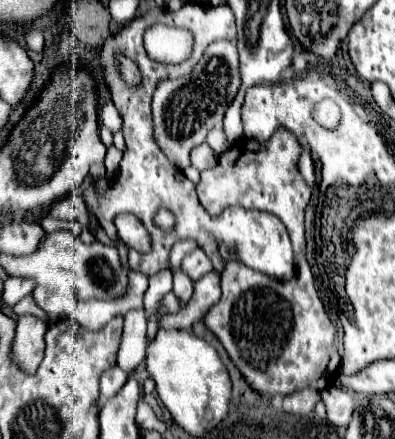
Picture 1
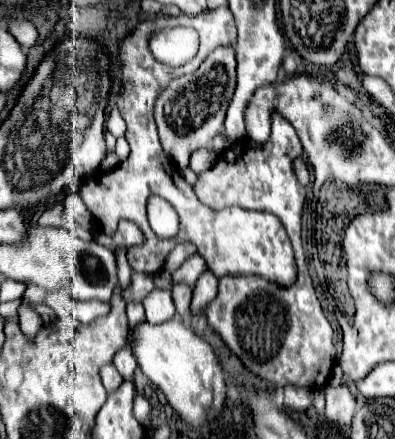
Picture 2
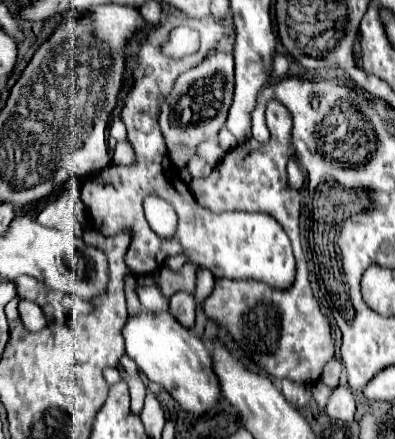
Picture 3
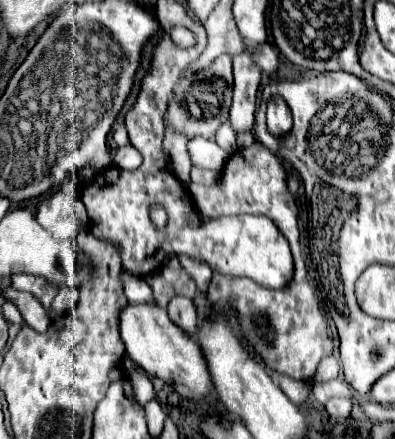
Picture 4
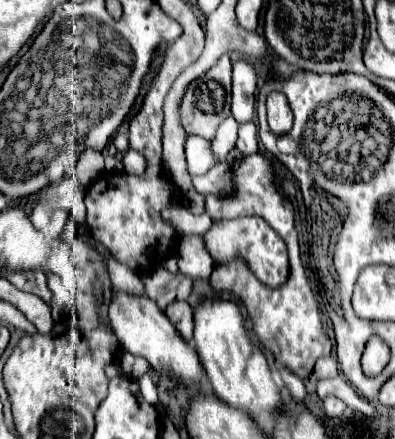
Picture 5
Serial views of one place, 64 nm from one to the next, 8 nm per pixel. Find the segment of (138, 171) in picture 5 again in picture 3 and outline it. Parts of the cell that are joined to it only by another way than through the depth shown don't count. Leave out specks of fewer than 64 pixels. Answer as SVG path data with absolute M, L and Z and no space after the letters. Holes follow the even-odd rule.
M118 142L112 160L114 160L114 164L120 164L120 166L130 166L130 164L134 164L134 162L136 162L134 148L132 148L128 142Z

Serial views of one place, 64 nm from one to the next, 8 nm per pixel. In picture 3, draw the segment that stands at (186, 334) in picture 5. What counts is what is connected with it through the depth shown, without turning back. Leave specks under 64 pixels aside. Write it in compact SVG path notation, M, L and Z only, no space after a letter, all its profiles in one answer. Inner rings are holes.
M176 292L176 296L170 298L170 314L186 328L194 328L194 318L196 318L194 298L186 292Z

